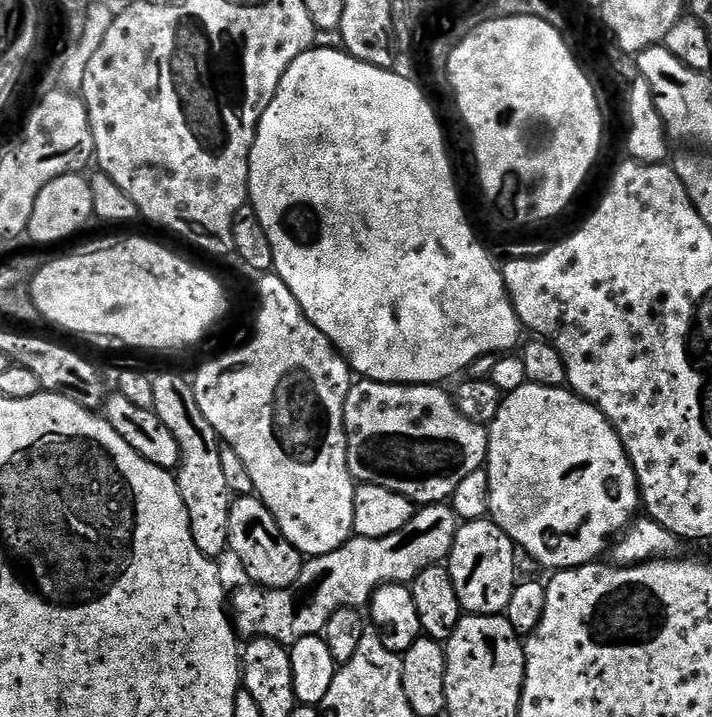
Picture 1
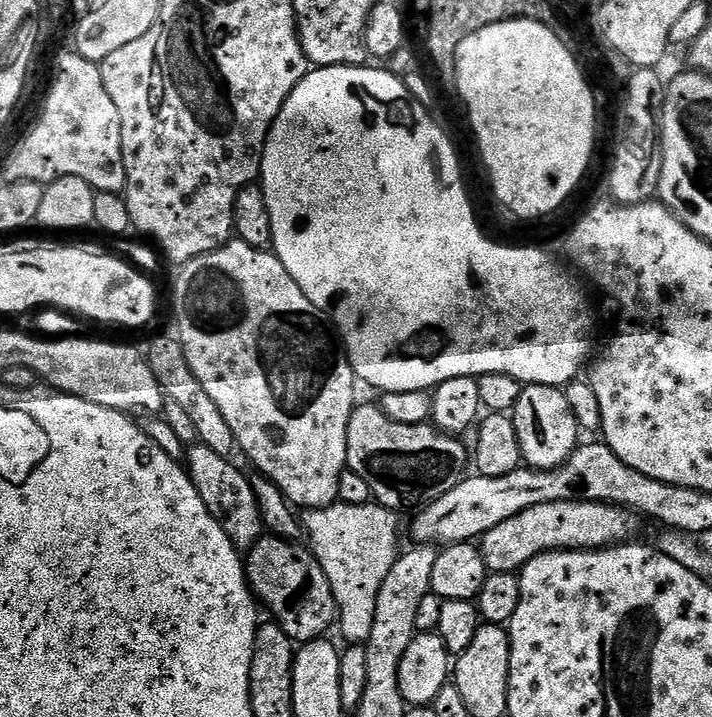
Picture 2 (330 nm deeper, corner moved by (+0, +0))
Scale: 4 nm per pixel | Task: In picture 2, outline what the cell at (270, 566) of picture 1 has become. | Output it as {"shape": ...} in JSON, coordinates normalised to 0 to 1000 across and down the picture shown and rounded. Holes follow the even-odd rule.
{"shape":[[[371,746],[347,771],[346,802],[361,838],[382,852],[381,863],[410,894],[451,891],[459,883],[455,880],[473,869],[472,835],[463,823],[463,812],[426,757]]]}

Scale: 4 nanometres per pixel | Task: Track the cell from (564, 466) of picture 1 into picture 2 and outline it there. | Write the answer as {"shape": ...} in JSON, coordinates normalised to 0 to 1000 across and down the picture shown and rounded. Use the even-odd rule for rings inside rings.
{"shape":[[[765,536],[740,537],[728,555],[718,582],[728,605],[735,646],[743,653],[768,656],[794,647],[812,623],[816,612],[813,608],[817,608],[817,598],[810,594],[806,577],[787,541],[774,541]]]}

